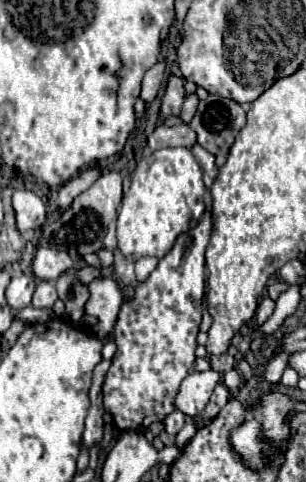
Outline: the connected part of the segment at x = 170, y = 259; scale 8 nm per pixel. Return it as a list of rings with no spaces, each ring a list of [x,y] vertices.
[[[205,211],[203,217],[199,219],[199,223],[197,223],[193,229],[189,229],[187,233],[181,233],[181,235],[177,237],[173,249],[159,261],[159,265],[153,269],[153,273],[147,277],[147,281],[143,281],[143,283],[139,283],[139,285],[135,287],[135,295],[133,295],[131,299],[125,299],[123,305],[121,305],[117,323],[115,323],[115,327],[113,327],[113,341],[115,341],[115,345],[117,345],[117,351],[115,351],[115,355],[113,355],[113,359],[111,359],[111,367],[109,367],[109,371],[107,371],[107,375],[105,375],[105,381],[103,381],[103,403],[105,403],[105,411],[113,415],[113,421],[115,421],[115,425],[117,425],[121,431],[139,431],[139,433],[143,433],[143,431],[149,429],[151,423],[163,421],[167,415],[171,415],[171,413],[175,411],[175,397],[177,397],[177,393],[179,393],[181,381],[183,381],[187,375],[195,373],[193,363],[195,363],[197,333],[199,333],[199,323],[201,323],[201,299],[203,299],[203,293],[205,293],[205,247],[207,247],[207,243],[209,243],[209,237],[211,237],[211,213]]]

